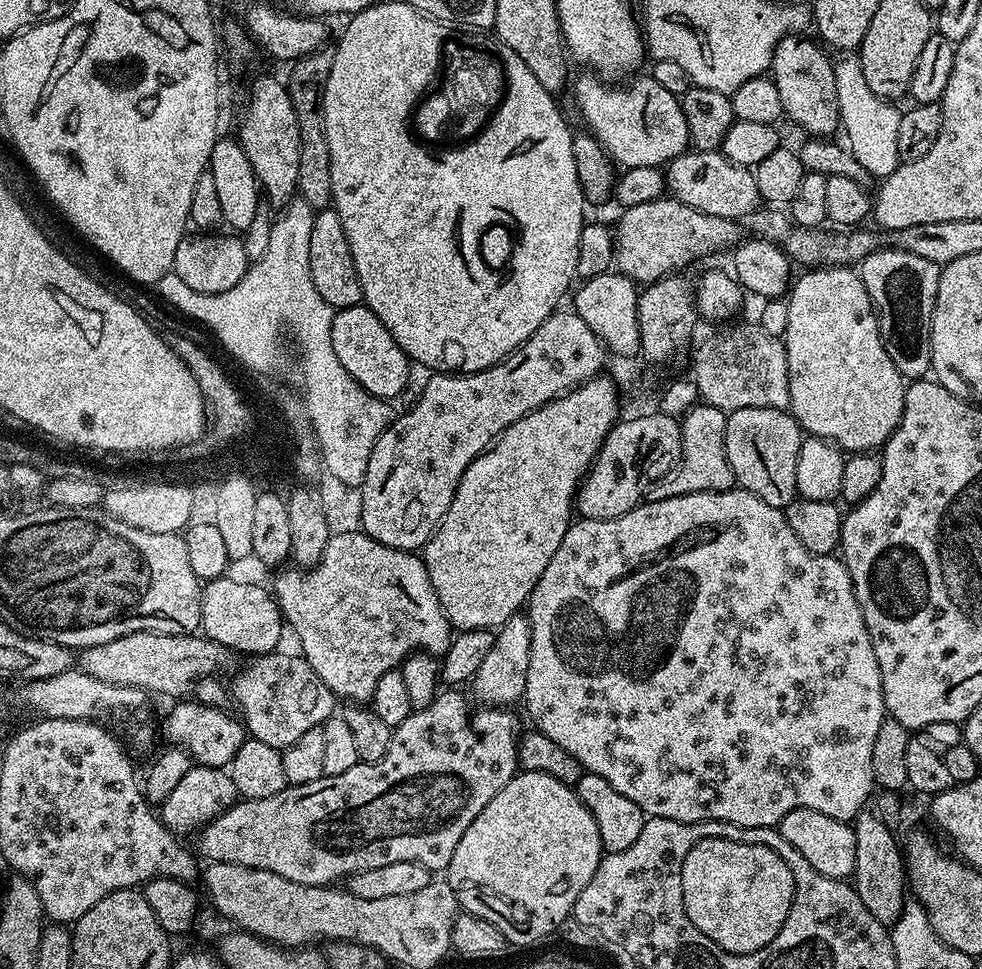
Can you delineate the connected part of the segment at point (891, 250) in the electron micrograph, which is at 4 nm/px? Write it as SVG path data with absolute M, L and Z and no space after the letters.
M891 246L881 247L858 265L860 280L870 294L876 321L880 323L880 337L890 354L890 362L909 381L927 377L932 370L932 315L938 294L941 265L926 262L918 254L903 252Z

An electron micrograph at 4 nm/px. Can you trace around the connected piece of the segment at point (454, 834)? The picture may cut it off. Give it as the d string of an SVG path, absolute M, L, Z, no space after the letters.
M444 690L437 695L430 706L418 708L412 711L408 717L391 729L387 737L388 745L383 745L378 762L373 764L355 764L346 774L334 774L333 776L320 776L314 782L294 784L283 788L278 794L270 794L270 798L258 798L257 800L237 799L218 818L214 818L199 831L200 852L208 862L230 862L238 866L250 866L258 870L270 870L274 874L282 874L282 878L290 878L290 882L298 882L306 886L332 886L337 882L350 878L362 870L374 870L377 866L390 866L390 862L418 862L430 870L447 869L450 858L454 858L454 850L470 827L470 822L486 810L486 802L516 777L518 761L516 758L516 746L518 743L518 731L516 732L515 711L504 708L477 707L477 712L471 716L472 708L468 705L469 697L463 696L460 690Z

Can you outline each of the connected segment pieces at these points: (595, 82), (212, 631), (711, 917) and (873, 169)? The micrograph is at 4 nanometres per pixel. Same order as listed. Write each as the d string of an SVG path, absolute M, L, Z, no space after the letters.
M584 74L571 81L572 100L584 119L583 126L591 136L605 149L608 155L621 169L637 168L638 166L650 166L660 168L667 166L674 158L689 151L688 131L686 130L686 116L682 114L680 96L660 86L650 74L637 75L629 79L625 88L619 88L619 83L605 82L595 74Z
M219 578L209 580L200 593L200 628L208 639L231 648L233 653L249 652L249 657L263 656L281 647L280 635L286 632L286 621L280 615L275 595L267 587L247 584L244 580Z
M710 836L691 848L682 864L683 908L694 926L728 953L756 953L777 936L785 924L793 904L793 871L776 851L756 843L732 842L720 836Z
M840 58L834 64L836 85L838 86L838 106L843 131L848 131L847 147L854 158L867 170L869 177L883 178L889 176L901 164L898 154L898 122L902 112L893 101L878 98L874 90L866 83L862 75L859 59Z

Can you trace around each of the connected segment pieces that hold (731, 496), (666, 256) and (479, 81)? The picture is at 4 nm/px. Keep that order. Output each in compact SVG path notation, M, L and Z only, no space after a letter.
M737 486L725 492L699 492L685 496L671 496L665 500L648 500L637 504L626 514L605 520L577 519L566 530L566 538L562 538L562 546L558 546L554 558L550 558L550 566L542 570L542 578L538 578L531 596L528 597L526 615L528 621L532 623L532 629L530 630L530 670L526 670L526 690L522 708L528 711L528 716L532 719L531 727L537 732L546 734L546 738L558 742L558 746L562 746L566 754L578 758L585 772L593 772L598 774L598 778L606 778L606 782L610 782L610 786L614 786L618 794L623 794L625 798L630 798L630 802L636 803L644 812L645 817L670 818L674 822L686 822L687 824L697 824L703 820L721 820L722 822L734 822L734 826L746 826L747 828L775 828L780 825L782 818L786 818L786 814L790 814L790 810L799 808L819 810L822 814L830 814L830 818L849 822L855 821L856 815L865 811L867 804L864 803L867 802L872 788L874 789L872 778L874 738L878 735L878 726L882 726L882 722L886 719L882 674L878 670L878 658L874 658L874 646L870 642L870 634L866 630L866 622L858 606L856 591L843 559L835 555L823 556L806 550L798 534L790 530L790 522L786 522L783 508L770 506L762 502L762 498Z
M675 198L642 202L642 206L630 206L619 214L620 221L614 224L614 268L640 286L654 284L665 276L679 273L684 270L680 268L703 256L731 253L742 240L741 225L737 221L702 214L694 210L694 206L686 206Z
M461 62L438 90L442 90L440 96L428 100L422 112L416 114L416 130L424 142L438 146L441 154L450 154L467 147L472 132L476 134L488 130L494 122L492 114L502 111L496 106L500 104L500 72L494 67L484 73L483 70L474 70L467 63Z

